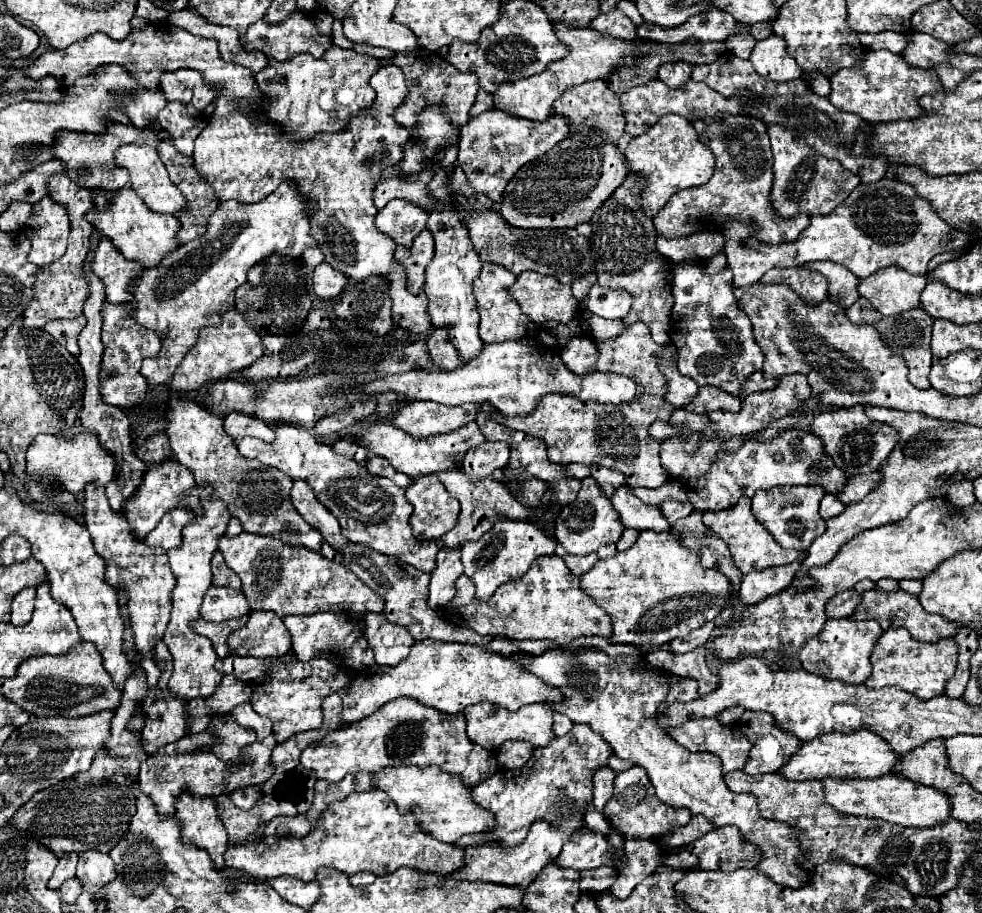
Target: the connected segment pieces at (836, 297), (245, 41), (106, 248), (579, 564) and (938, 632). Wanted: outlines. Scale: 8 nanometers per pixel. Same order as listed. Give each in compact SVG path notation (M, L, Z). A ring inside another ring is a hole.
M816 261L816 263L808 263L804 267L818 269L828 279L828 283L830 283L828 299L830 301L836 301L842 307L850 307L854 301L858 301L858 297L860 297L860 293L858 293L860 277L850 273L850 269L836 265L832 261Z
M296 9L296 13L290 13L290 17L286 21L280 21L278 25L270 25L266 21L258 21L250 25L250 29L244 35L240 35L240 43L242 43L242 49L262 51L268 59L274 59L274 61L288 61L298 53L310 53L312 57L320 59L324 51L332 45L332 33L320 35L318 29L314 29L312 17Z
M100 237L92 255L90 271L94 271L94 275L104 283L106 301L118 305L130 301L132 295L128 293L128 287L142 271L142 265L124 259L106 237Z
M560 545L556 547L556 553L558 553L560 557L563 557L568 569L577 577L584 575L584 573L598 561L598 555L596 555L596 553L590 553L590 555L586 556L570 555L566 554L566 551L564 551Z
M872 589L862 593L862 601L858 603L858 609L850 615L850 619L858 619L858 621L868 621L868 619L876 619L882 629L896 629L896 627L904 627L908 629L918 641L940 641L940 639L954 639L958 629L962 627L962 623L956 621L946 621L940 615L932 615L928 611L922 609L918 597L906 593L906 591L894 591L894 593L886 593L882 589Z

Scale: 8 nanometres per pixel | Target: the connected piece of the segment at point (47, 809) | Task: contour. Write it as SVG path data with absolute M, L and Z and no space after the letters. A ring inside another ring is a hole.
M130 677L126 681L120 707L114 713L110 725L110 739L104 743L104 753L98 753L94 757L88 771L74 775L70 781L60 781L50 789L38 791L24 807L16 811L10 823L18 825L18 829L30 831L32 837L46 845L56 857L62 857L70 851L82 853L86 849L98 849L100 853L108 853L110 849L114 849L114 845L128 829L128 823L124 823L126 817L132 817L136 809L136 799L130 793L126 777L136 777L138 765L148 757L140 743L140 737L124 729L130 721L130 715L134 715L136 705L138 703L134 703L132 697ZM114 769L126 769L126 773L114 773Z

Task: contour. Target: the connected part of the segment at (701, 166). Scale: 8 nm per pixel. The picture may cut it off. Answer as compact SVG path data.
M666 115L650 131L630 139L626 147L626 161L632 173L646 179L646 187L640 195L640 207L650 219L656 217L656 213L666 205L666 201L670 201L674 193L704 185L712 177L716 165L714 153L698 139L692 123L678 115Z

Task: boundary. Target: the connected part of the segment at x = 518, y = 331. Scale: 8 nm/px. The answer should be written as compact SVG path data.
M484 263L478 275L478 281L474 281L474 297L476 297L476 305L478 305L478 313L480 313L480 337L484 343L500 343L500 341L520 341L524 337L536 337L538 335L538 327L534 327L528 317L524 317L520 313L520 305L518 301L514 301L514 297L510 297L508 289L510 285L514 285L516 275L510 273L506 267L502 265L494 265L494 263Z

